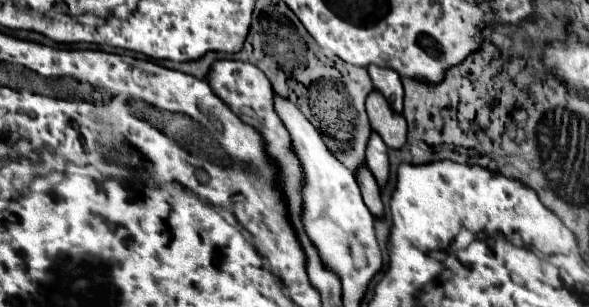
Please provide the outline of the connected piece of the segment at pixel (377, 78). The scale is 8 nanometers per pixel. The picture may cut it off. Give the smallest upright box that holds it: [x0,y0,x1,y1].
[368,66,404,114]

